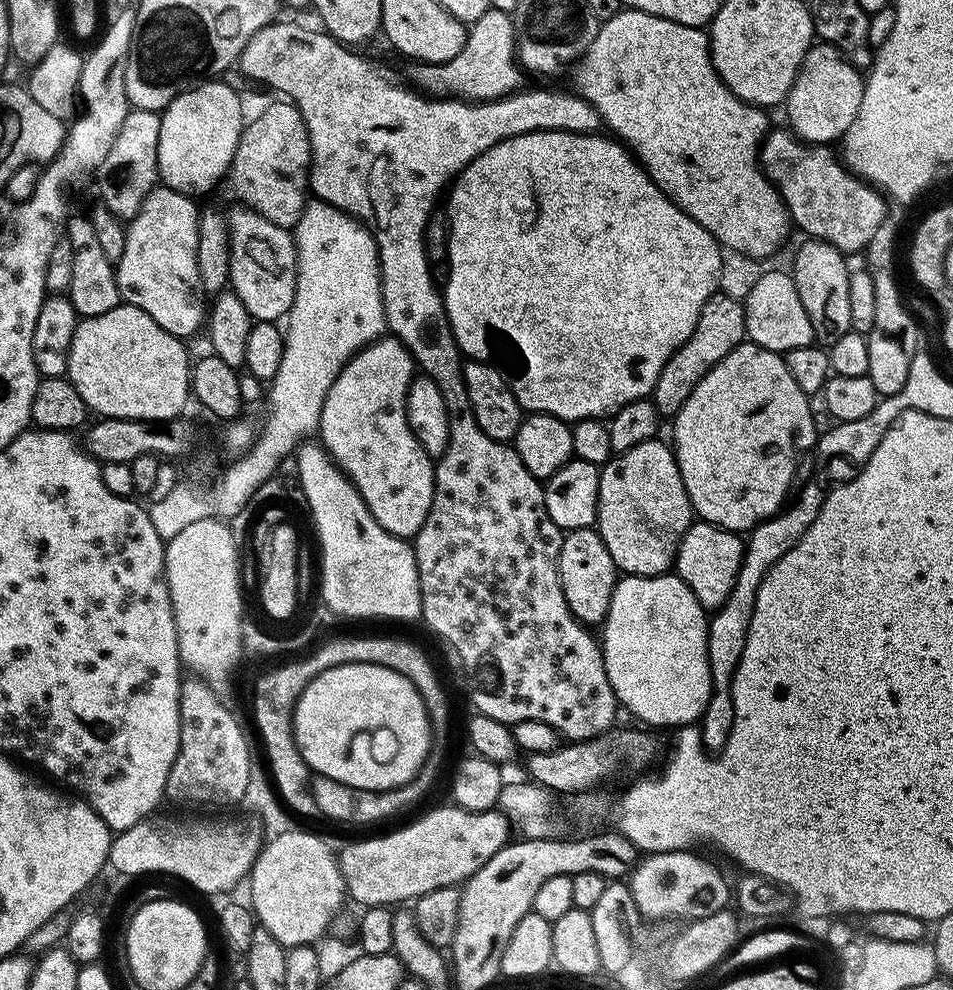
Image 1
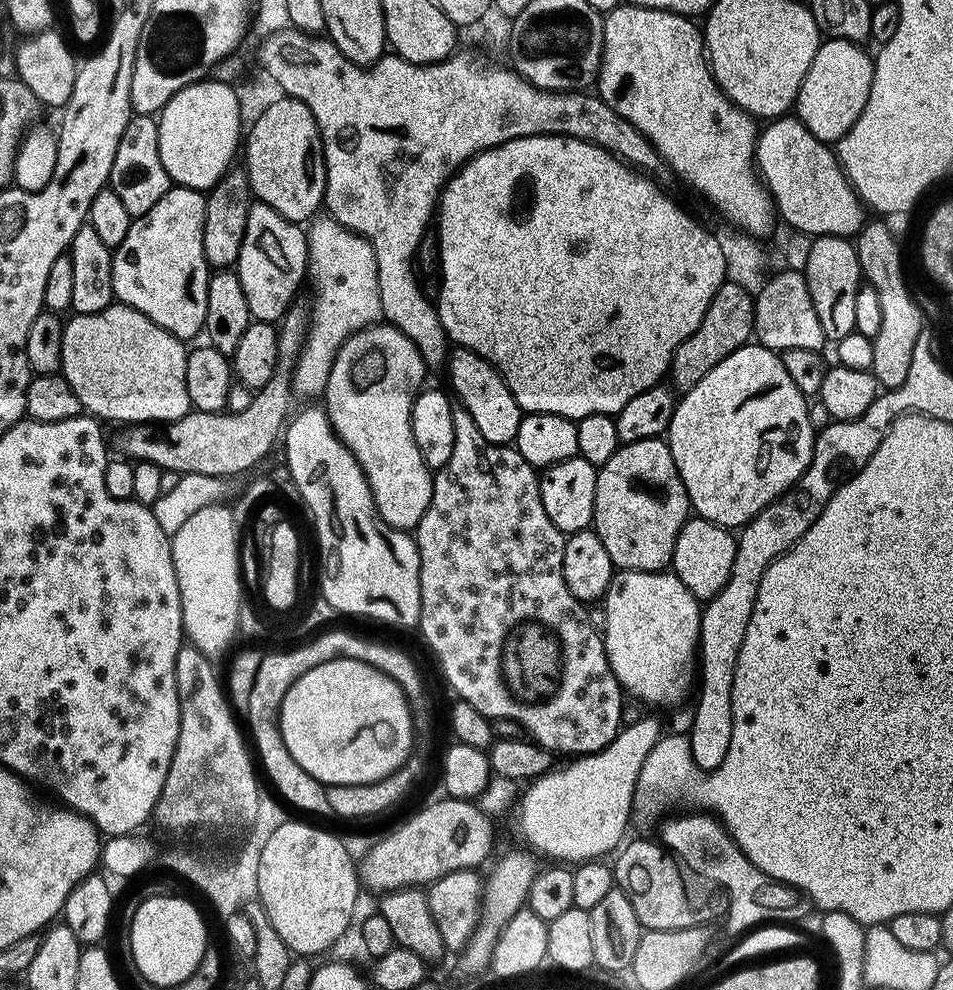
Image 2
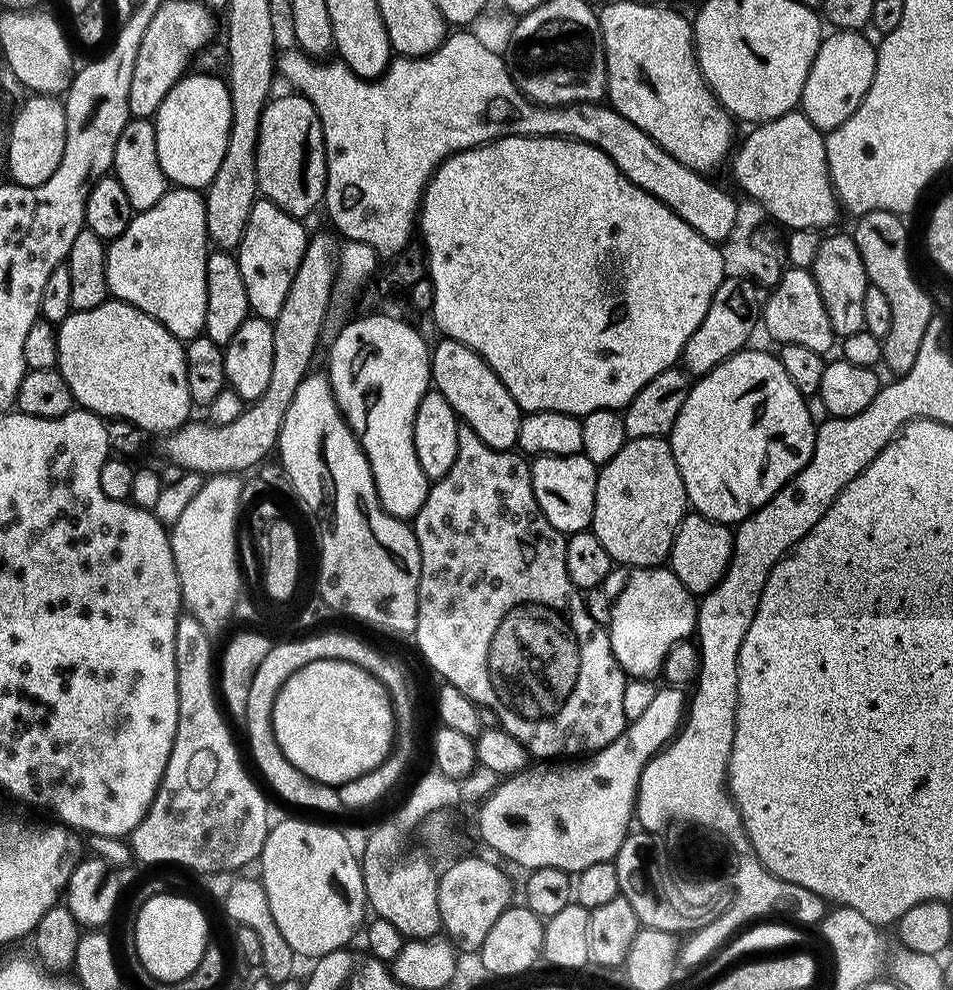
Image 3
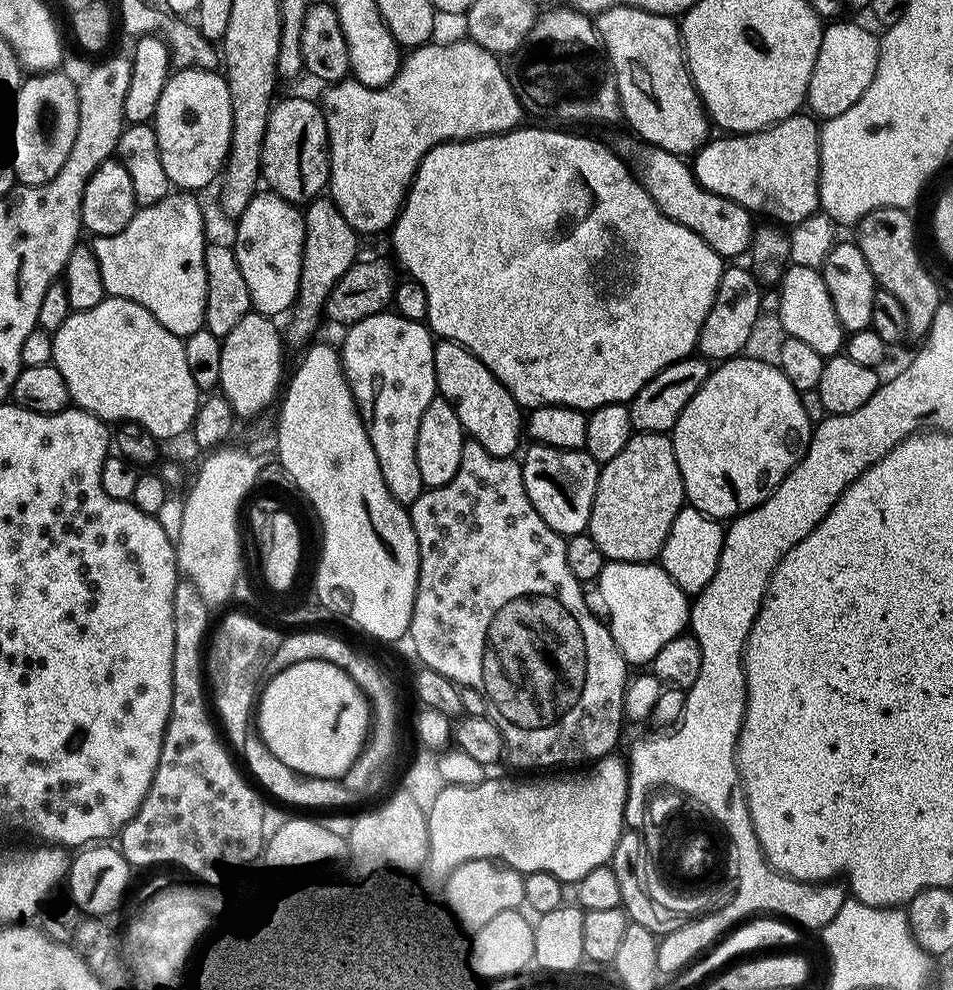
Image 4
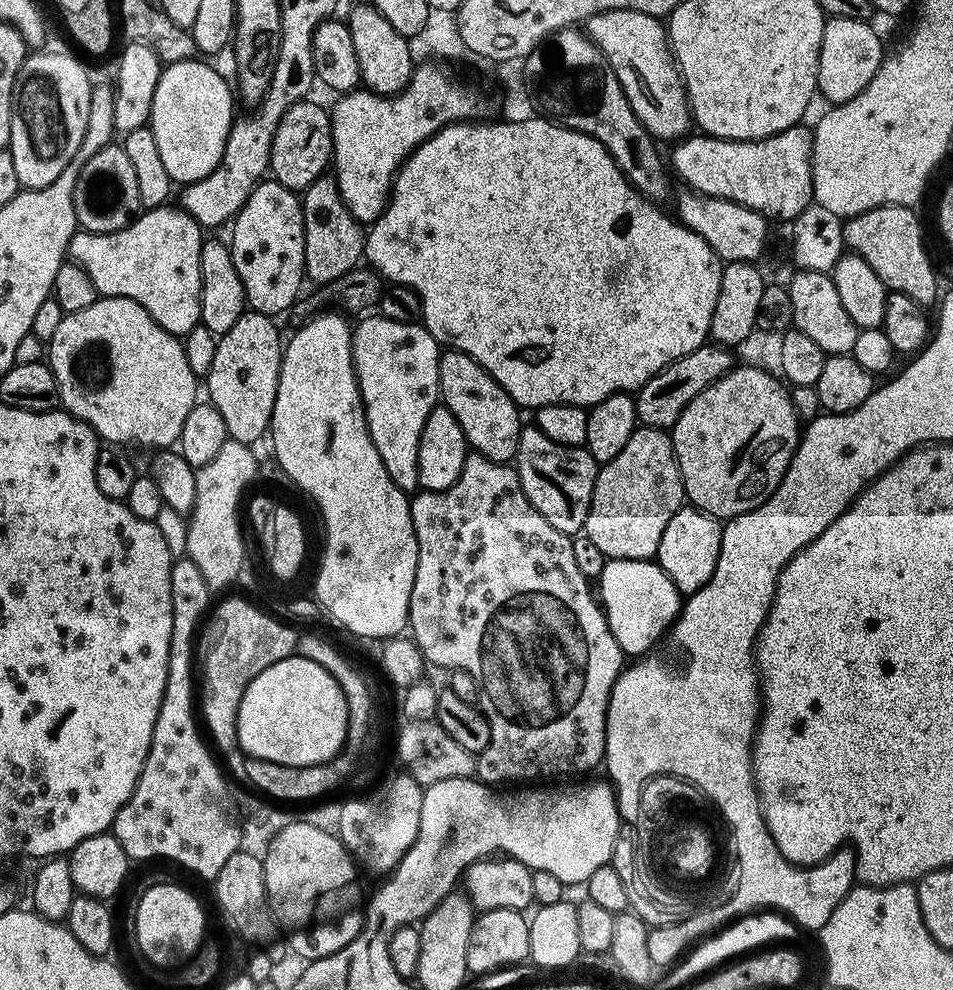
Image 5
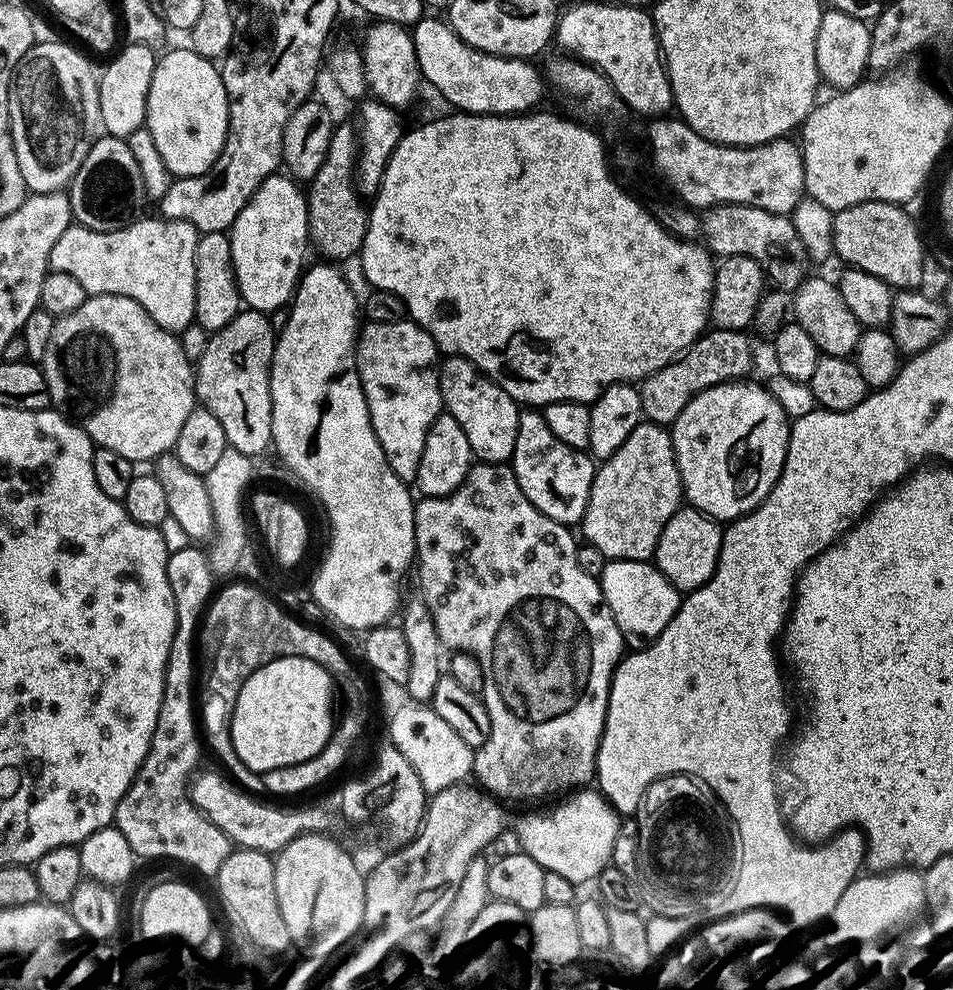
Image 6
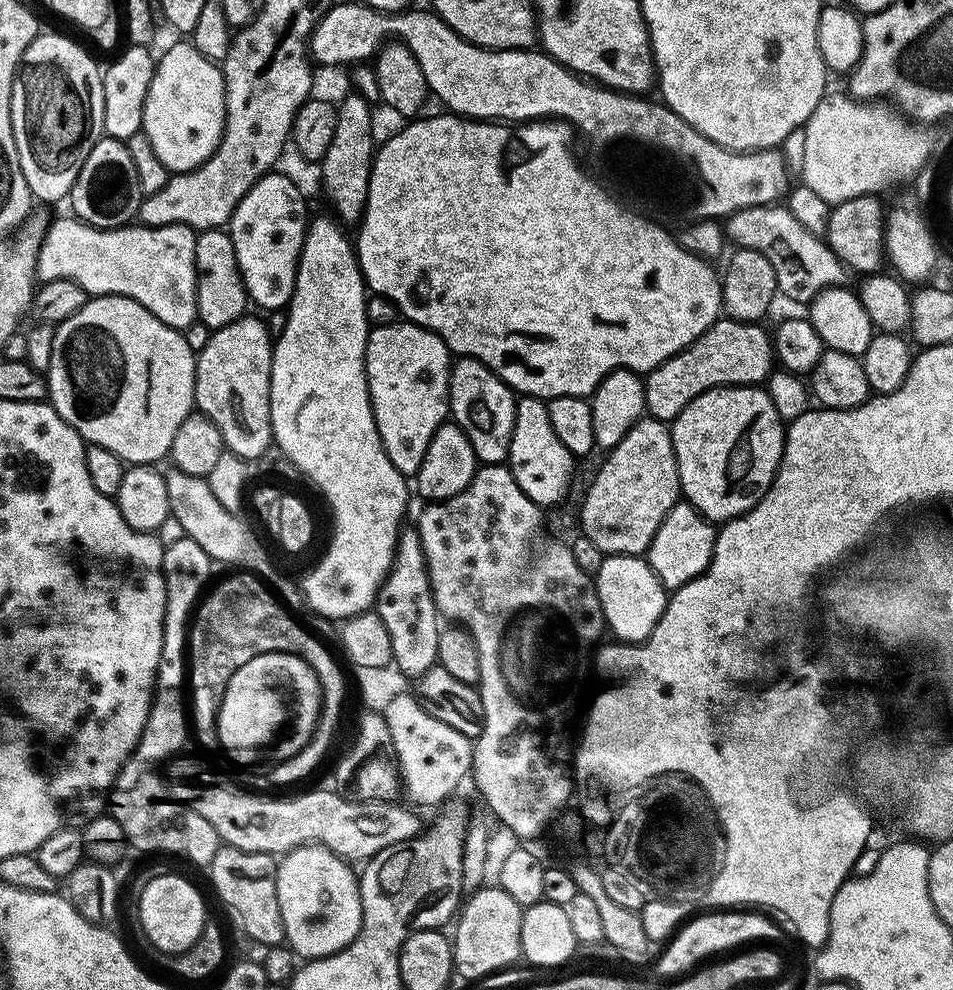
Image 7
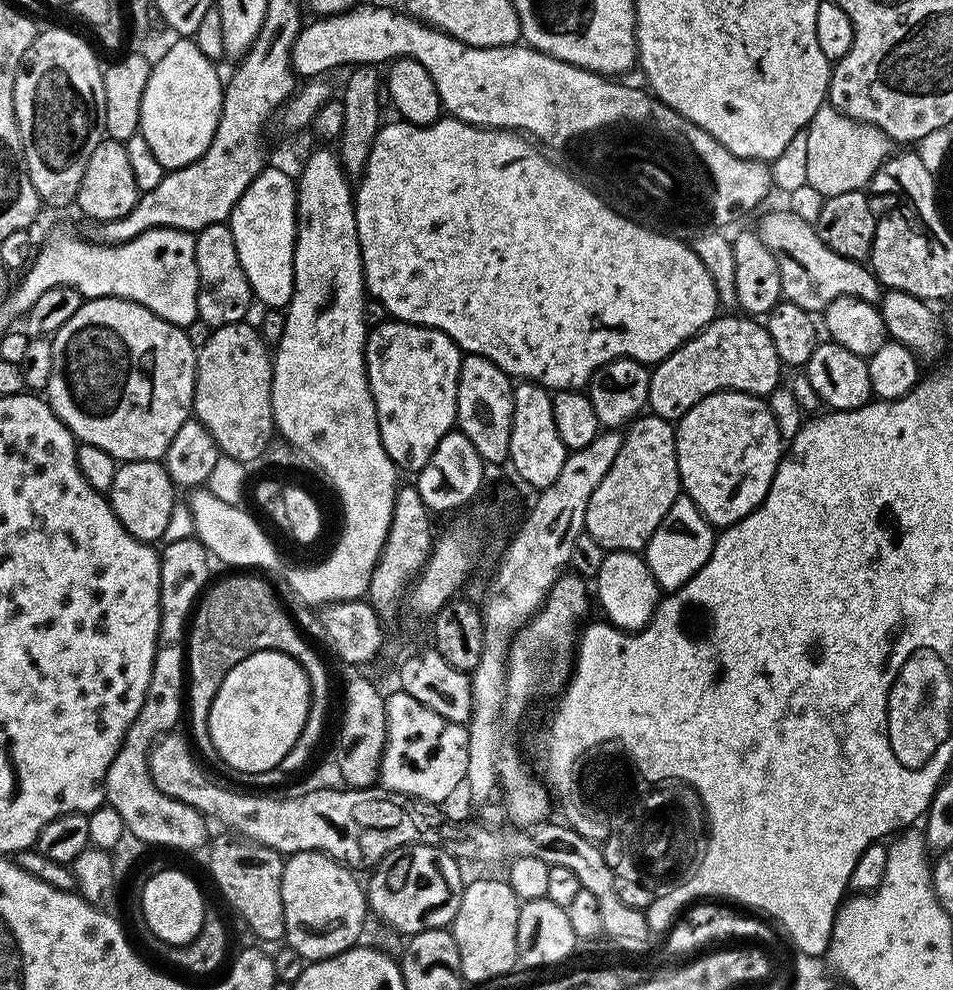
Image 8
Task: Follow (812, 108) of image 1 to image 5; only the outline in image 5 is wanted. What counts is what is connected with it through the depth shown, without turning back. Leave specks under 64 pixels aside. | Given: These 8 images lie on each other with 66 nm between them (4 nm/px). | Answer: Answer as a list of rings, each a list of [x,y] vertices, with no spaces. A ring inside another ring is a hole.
[[[834,16],[825,19],[816,86],[819,95],[824,95],[829,100],[829,105],[845,104],[850,102],[850,98],[862,94],[862,90],[870,86],[870,78],[874,78],[880,68],[886,55],[886,47],[884,48],[879,34],[870,25],[868,20],[854,18]]]

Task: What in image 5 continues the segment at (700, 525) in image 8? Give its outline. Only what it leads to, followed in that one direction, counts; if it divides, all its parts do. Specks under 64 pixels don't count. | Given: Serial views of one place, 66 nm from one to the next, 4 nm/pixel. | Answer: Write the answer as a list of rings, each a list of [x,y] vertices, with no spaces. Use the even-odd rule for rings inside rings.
[[[691,506],[679,508],[666,526],[662,542],[658,542],[655,563],[660,565],[660,569],[670,578],[670,582],[674,582],[674,586],[681,594],[697,592],[710,582],[718,566],[723,533],[721,521],[717,517]]]

